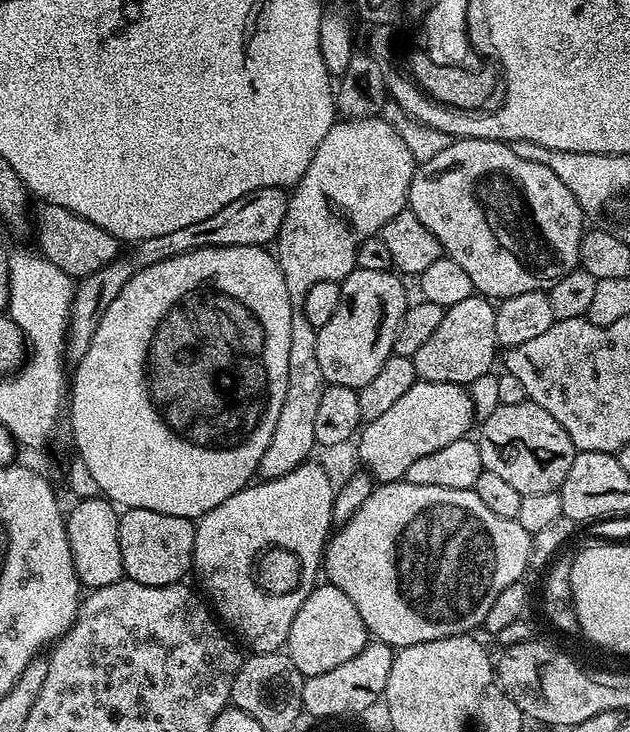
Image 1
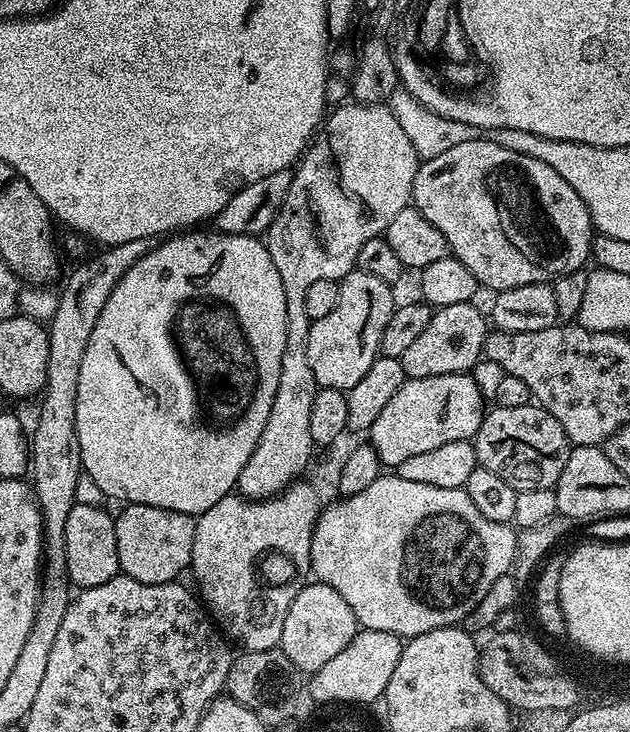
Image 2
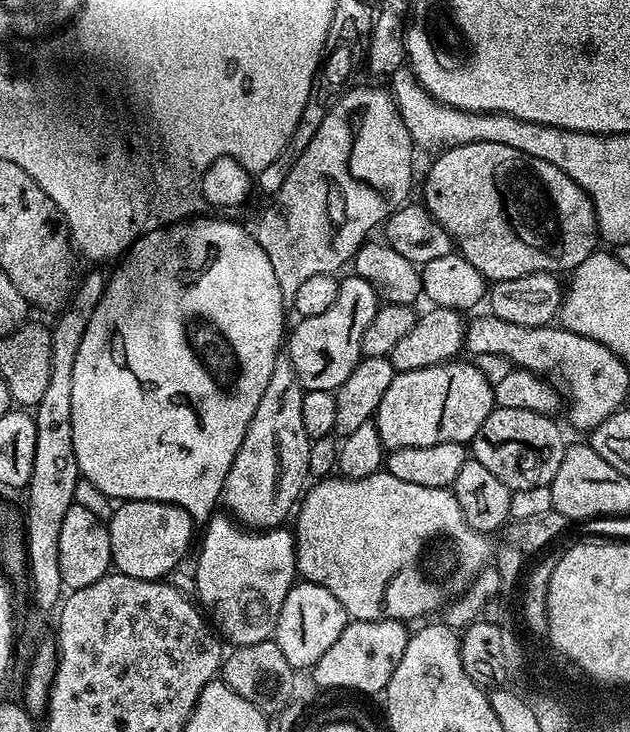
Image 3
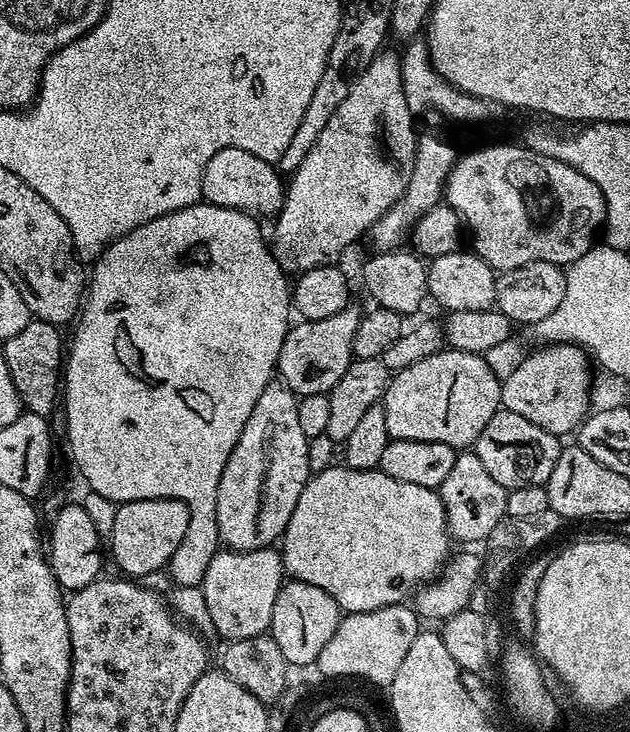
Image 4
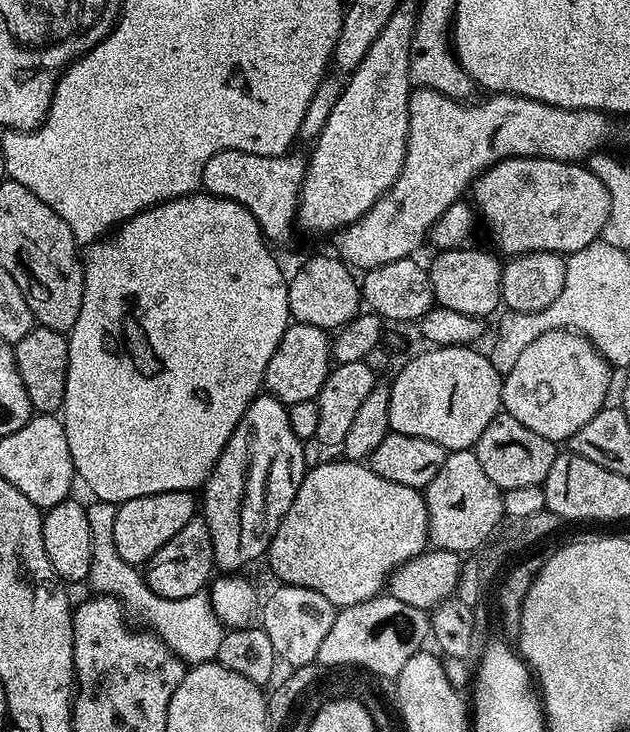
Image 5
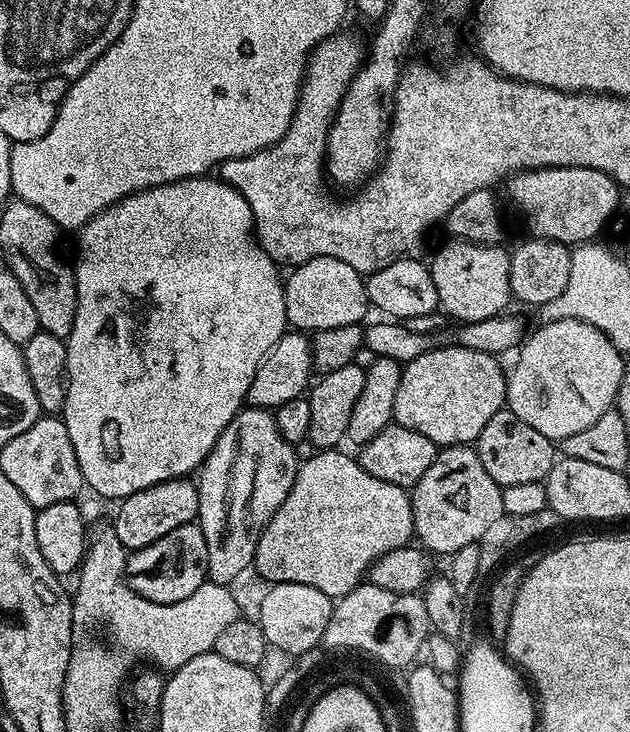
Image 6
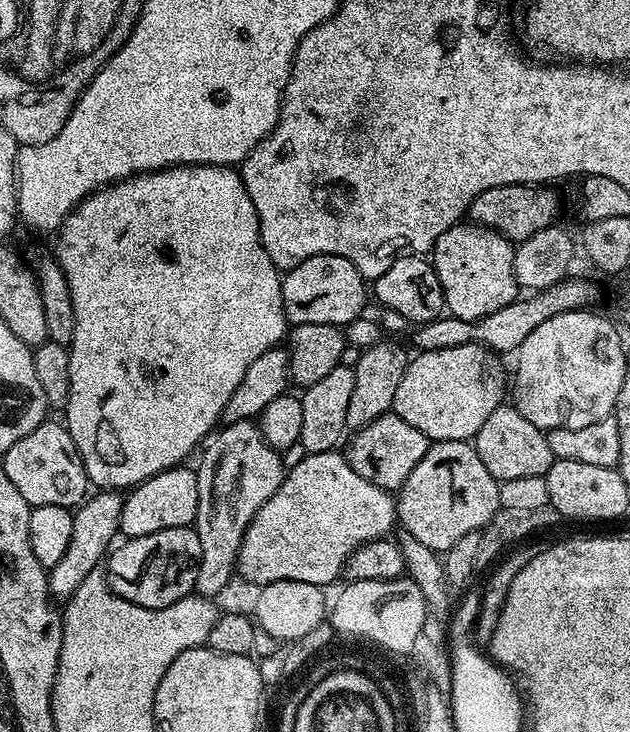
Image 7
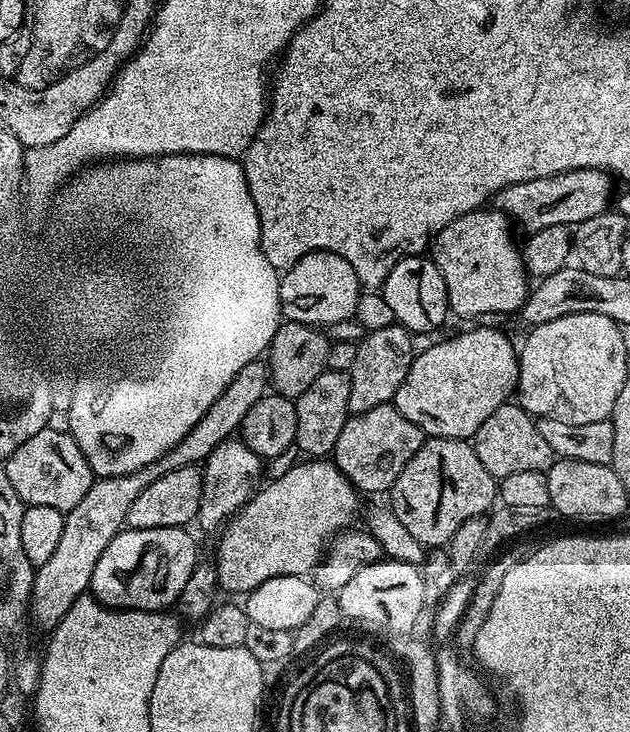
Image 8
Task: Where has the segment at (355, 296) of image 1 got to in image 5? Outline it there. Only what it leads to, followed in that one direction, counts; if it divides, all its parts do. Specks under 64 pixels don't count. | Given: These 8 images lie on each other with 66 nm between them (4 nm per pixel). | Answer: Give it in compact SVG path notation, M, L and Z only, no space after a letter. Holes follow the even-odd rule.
M292 322L282 334L278 350L274 350L266 366L263 387L267 395L278 398L286 406L315 400L322 390L322 382L326 382L328 373L333 367L332 341L329 333L318 326Z

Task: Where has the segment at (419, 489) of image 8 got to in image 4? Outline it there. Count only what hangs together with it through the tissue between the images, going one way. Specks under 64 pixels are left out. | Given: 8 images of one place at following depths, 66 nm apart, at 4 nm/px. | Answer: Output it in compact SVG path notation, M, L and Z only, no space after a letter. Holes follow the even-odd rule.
M464 450L459 453L454 462L454 470L446 477L438 489L444 510L448 514L448 527L451 535L460 540L465 540L465 545L472 546L475 540L484 542L500 520L506 516L506 498L509 489L503 488L490 473L486 466L476 457L475 451Z

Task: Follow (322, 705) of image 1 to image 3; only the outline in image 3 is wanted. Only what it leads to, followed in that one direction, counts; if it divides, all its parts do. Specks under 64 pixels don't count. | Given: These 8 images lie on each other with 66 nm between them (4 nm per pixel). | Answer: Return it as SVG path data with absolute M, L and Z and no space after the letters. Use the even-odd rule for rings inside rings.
M352 620L338 636L338 642L318 658L310 672L312 680L329 690L344 687L361 694L383 693L390 674L394 674L394 666L402 658L402 650L406 650L409 635L409 625L403 620Z

